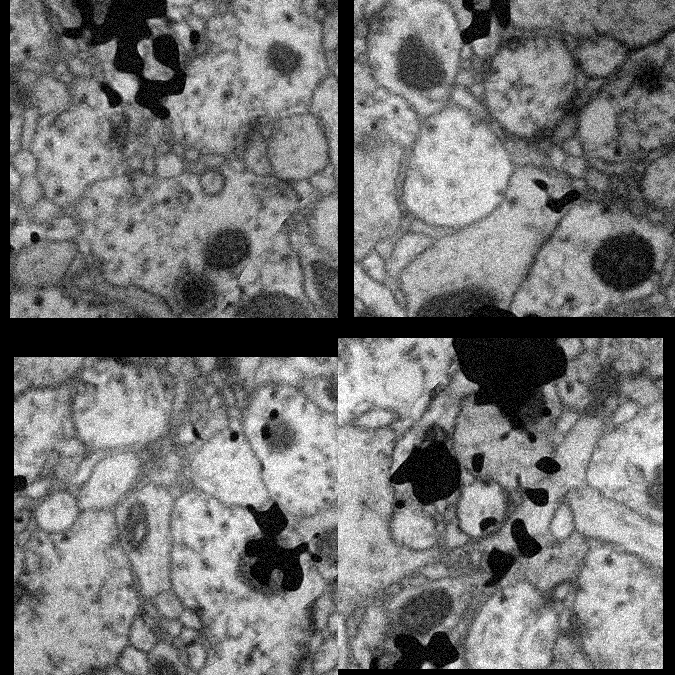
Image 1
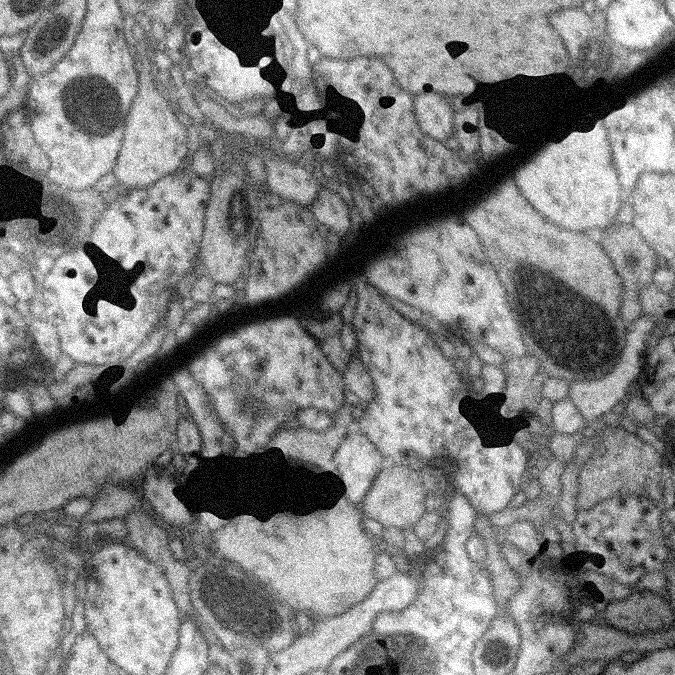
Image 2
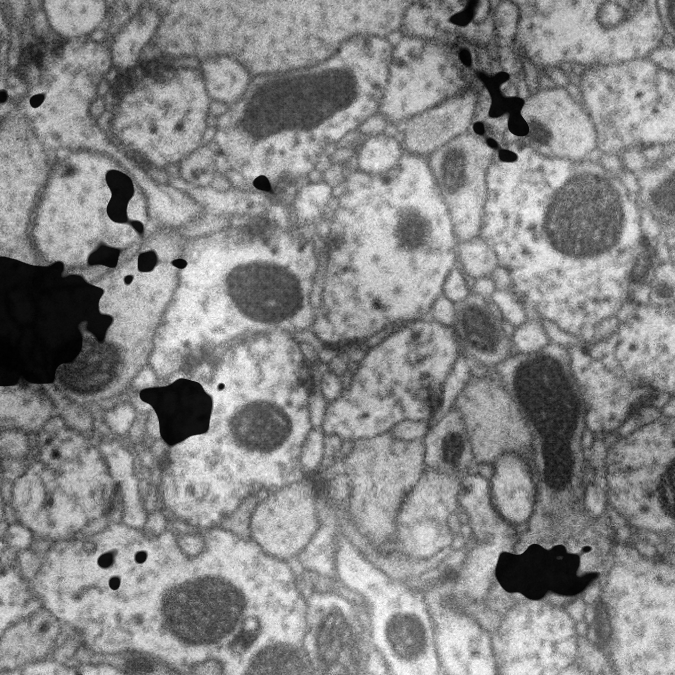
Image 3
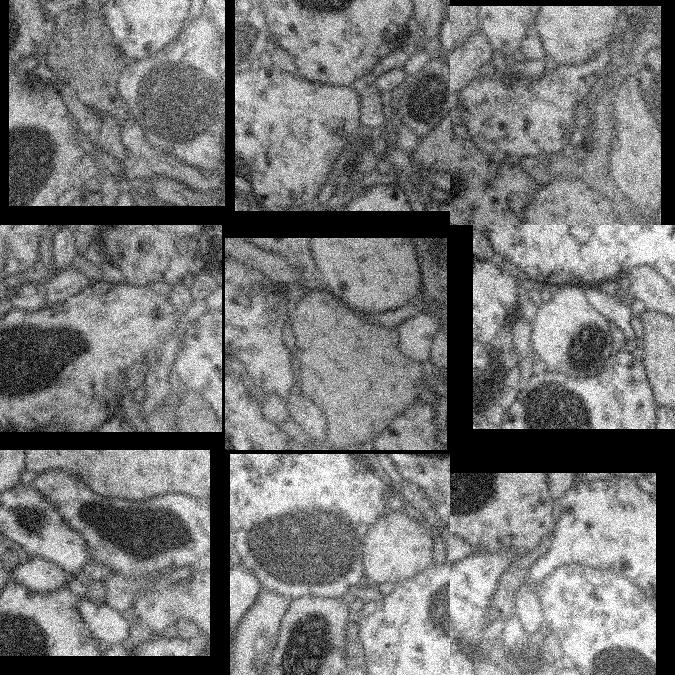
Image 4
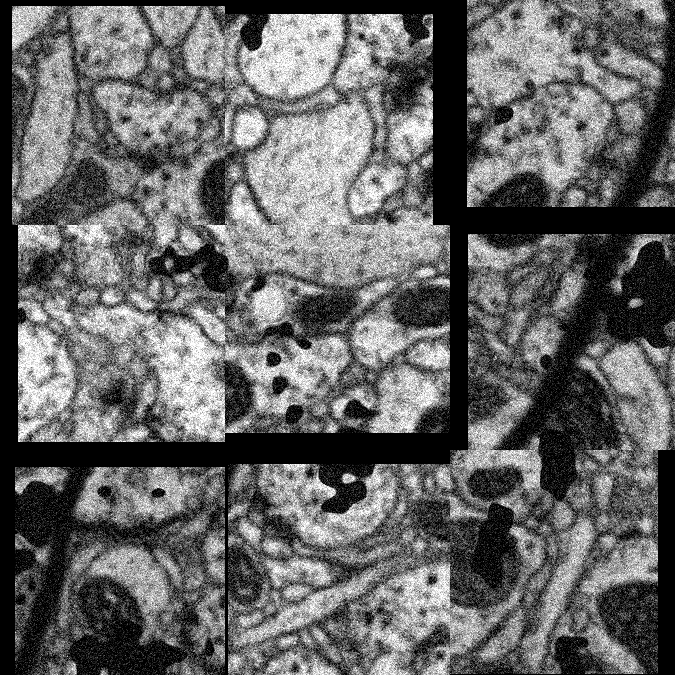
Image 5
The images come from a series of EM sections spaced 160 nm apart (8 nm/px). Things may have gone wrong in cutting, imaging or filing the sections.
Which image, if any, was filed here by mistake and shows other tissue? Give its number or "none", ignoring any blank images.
none

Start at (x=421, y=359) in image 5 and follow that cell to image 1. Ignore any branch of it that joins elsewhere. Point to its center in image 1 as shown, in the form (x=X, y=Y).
(x=58, y=511)

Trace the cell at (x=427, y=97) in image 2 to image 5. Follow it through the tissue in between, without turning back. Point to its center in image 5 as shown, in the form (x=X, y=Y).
(x=205, y=50)

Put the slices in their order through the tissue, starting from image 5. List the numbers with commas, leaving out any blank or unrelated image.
5, 4, 3, 1, 2

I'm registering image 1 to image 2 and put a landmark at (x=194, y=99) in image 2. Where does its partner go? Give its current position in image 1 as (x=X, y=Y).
(x=176, y=430)

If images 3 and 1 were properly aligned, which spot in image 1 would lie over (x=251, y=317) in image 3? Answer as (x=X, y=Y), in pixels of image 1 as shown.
(x=614, y=287)

